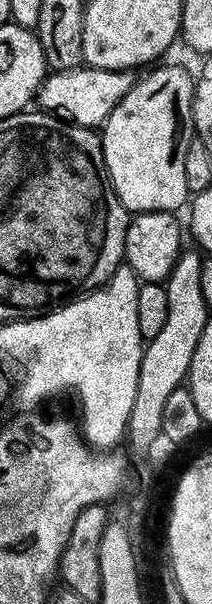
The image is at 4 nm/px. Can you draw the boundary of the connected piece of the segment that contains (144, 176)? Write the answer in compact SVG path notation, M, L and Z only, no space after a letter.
M163 65L152 73L140 76L135 85L113 107L101 129L103 142L103 162L107 168L107 180L117 199L132 214L149 211L178 210L178 205L188 200L189 194L185 183L185 151L193 139L193 110L195 108L194 76L190 77L179 65Z

